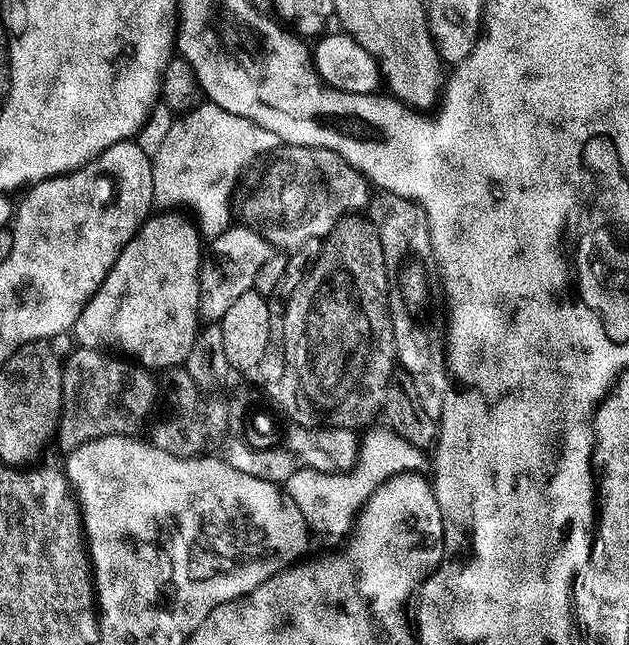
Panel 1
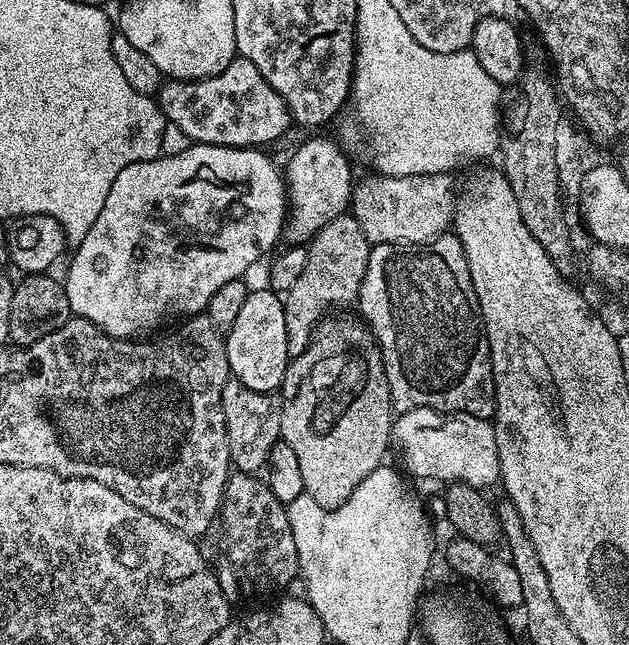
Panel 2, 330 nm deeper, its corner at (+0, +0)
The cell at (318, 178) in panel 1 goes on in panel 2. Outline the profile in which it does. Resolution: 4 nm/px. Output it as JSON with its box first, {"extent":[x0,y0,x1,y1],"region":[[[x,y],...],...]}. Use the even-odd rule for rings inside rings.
{"extent":[350,174,458,245],"region":[[[371,174],[352,190],[350,214],[362,226],[369,245],[429,244],[453,227],[458,199],[453,177],[381,176]]]}

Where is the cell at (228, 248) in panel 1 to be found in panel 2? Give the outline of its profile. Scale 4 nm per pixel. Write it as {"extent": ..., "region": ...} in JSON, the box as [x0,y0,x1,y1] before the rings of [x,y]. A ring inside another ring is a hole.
{"extent":[283,134,352,246],"region":[[[316,134],[313,140],[300,144],[296,153],[286,164],[286,183],[288,186],[288,219],[284,226],[283,239],[289,245],[300,246],[311,241],[326,222],[345,215],[352,202],[352,164],[344,157],[344,152],[332,140]]]}

